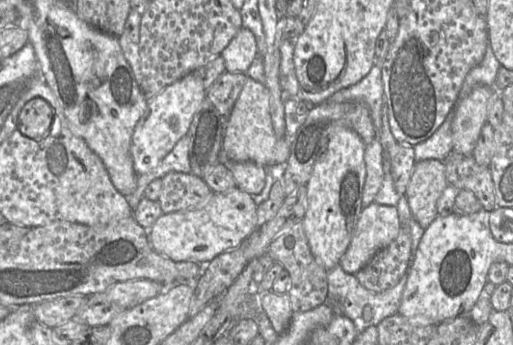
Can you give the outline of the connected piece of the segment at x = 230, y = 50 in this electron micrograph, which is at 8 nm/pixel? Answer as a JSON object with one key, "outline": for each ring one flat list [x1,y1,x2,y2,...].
{"outline":[[246,27,238,31,222,52,228,72,245,74,258,54,256,38]]}

